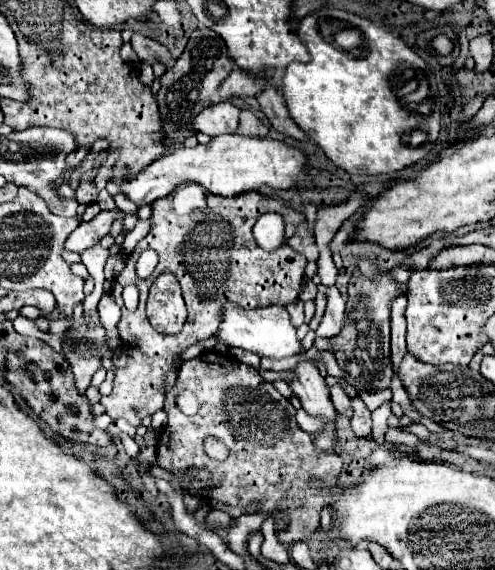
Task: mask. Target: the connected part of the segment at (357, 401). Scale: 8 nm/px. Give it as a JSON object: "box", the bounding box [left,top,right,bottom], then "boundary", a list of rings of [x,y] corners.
{"box":[350,395,372,437],"boundary":[[[356,395],[356,397],[350,397],[350,403],[352,403],[352,419],[350,419],[350,425],[352,425],[352,431],[358,435],[358,437],[368,437],[370,431],[372,431],[372,419],[370,419],[370,411],[368,407],[364,405],[364,401]]]}

